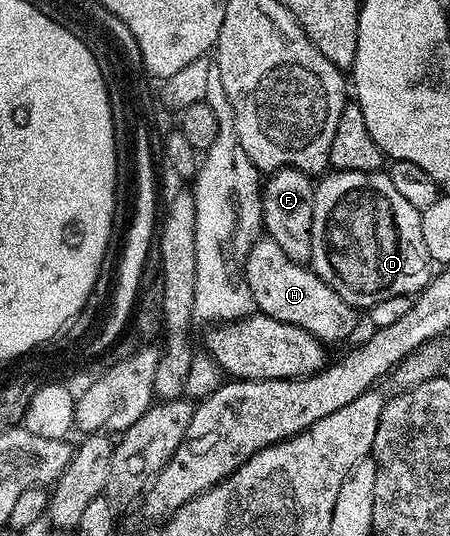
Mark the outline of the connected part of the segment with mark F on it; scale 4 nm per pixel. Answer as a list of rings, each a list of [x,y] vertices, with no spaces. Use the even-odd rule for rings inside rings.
[[[285,168],[282,170],[273,170],[267,175],[266,181],[263,183],[260,191],[260,216],[262,219],[262,230],[267,237],[274,240],[274,244],[278,244],[278,248],[282,248],[282,252],[286,252],[286,256],[290,256],[290,260],[304,264],[312,257],[312,221],[314,220],[314,196],[316,195],[316,188],[313,179],[309,175],[304,174],[300,170],[293,170]]]

